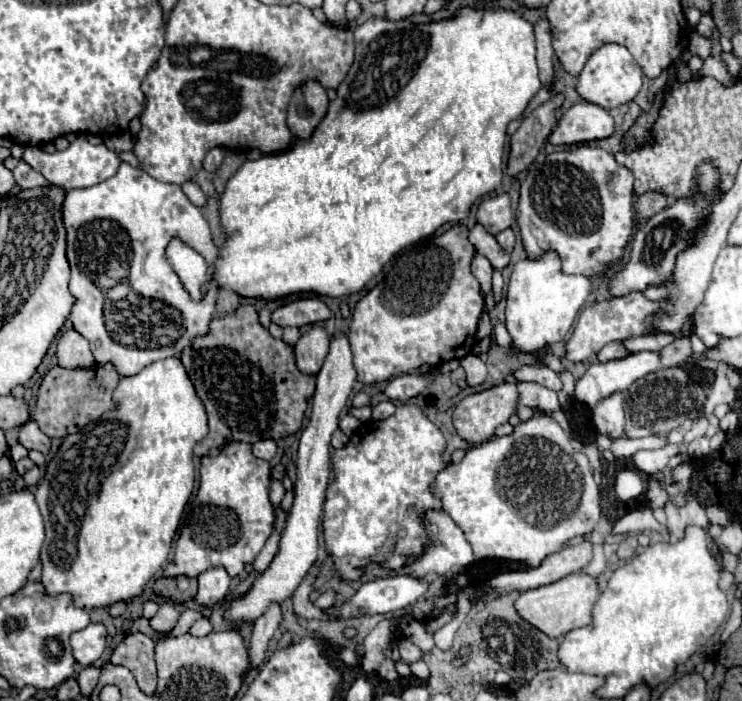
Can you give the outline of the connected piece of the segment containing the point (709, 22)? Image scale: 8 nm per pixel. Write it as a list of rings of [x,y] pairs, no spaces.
[[[703,14],[700,22],[693,28],[693,30],[696,29],[699,34],[710,38],[714,28],[715,24],[713,18],[709,14]]]

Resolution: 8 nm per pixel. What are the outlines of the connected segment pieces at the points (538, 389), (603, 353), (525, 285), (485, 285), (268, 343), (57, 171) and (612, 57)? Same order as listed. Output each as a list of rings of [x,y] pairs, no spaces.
[[[518,382],[518,390],[520,390],[520,404],[522,406],[538,408],[542,412],[560,410],[560,402],[558,402],[558,396],[554,390],[548,390],[540,384],[534,384],[534,382]]]
[[[614,342],[614,344],[608,344],[604,346],[600,352],[598,352],[598,360],[600,362],[608,362],[608,360],[614,360],[614,358],[622,358],[626,356],[628,350],[622,348],[622,342]]]
[[[546,252],[538,260],[520,260],[510,276],[506,292],[506,330],[512,338],[512,352],[534,354],[554,342],[562,342],[590,294],[592,282],[586,276],[564,276],[556,252]]]
[[[476,254],[476,256],[472,258],[472,274],[474,274],[476,280],[480,282],[484,294],[488,294],[490,288],[492,288],[492,270],[494,270],[494,268],[490,266],[490,262],[488,262],[484,256]]]
[[[242,304],[226,316],[212,320],[210,332],[194,338],[180,358],[206,406],[210,424],[208,436],[194,448],[196,456],[216,456],[228,442],[254,444],[264,438],[264,432],[272,432],[272,440],[278,442],[300,430],[316,378],[298,370],[294,346],[274,338],[260,324],[252,304]]]
[[[80,134],[64,152],[54,152],[48,154],[38,146],[28,146],[22,154],[22,160],[26,164],[30,164],[36,172],[40,172],[50,184],[62,186],[64,190],[72,190],[72,188],[88,188],[92,184],[100,184],[108,178],[112,178],[118,172],[120,166],[120,158],[116,152],[108,150],[106,146],[94,146],[90,142],[86,142],[86,138]]]
[[[606,44],[600,50],[596,50],[588,58],[584,70],[578,76],[578,84],[576,84],[578,94],[586,102],[598,104],[606,110],[632,102],[634,96],[640,92],[640,88],[642,88],[642,70],[636,64],[636,60],[632,58],[632,54],[620,44]]]

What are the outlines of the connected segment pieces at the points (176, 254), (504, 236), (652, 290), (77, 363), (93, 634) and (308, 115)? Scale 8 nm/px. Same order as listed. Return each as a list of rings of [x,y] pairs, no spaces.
[[[172,240],[166,254],[176,274],[184,282],[186,290],[192,294],[194,300],[200,300],[200,286],[208,280],[206,262],[202,260],[202,256],[186,244],[182,244],[180,240]]]
[[[512,228],[496,234],[496,240],[498,240],[498,244],[500,244],[506,252],[512,252],[512,248],[514,248],[514,232],[512,232]]]
[[[658,284],[658,286],[650,286],[650,288],[644,290],[644,296],[650,298],[650,300],[662,300],[662,298],[668,300],[670,294],[672,294],[672,292],[668,292],[668,288],[666,288],[666,286],[660,286],[660,284]]]
[[[76,330],[62,332],[56,356],[62,368],[90,368],[94,362],[88,342]]]
[[[92,622],[84,630],[74,632],[70,644],[76,662],[80,666],[90,666],[102,656],[106,648],[106,626],[102,622]]]
[[[318,82],[298,86],[288,106],[288,128],[296,140],[308,140],[328,112],[326,90]]]

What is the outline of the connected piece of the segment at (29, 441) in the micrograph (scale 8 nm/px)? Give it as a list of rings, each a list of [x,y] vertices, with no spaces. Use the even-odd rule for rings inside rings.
[[[28,420],[18,430],[18,442],[28,450],[40,450],[42,454],[48,454],[50,450],[50,438],[38,428],[34,420]]]

